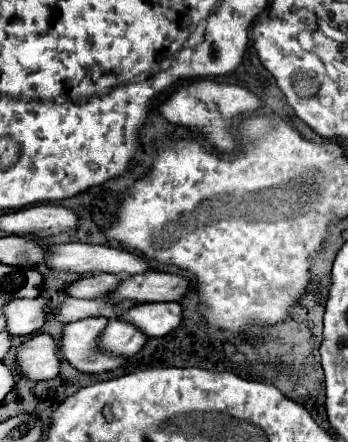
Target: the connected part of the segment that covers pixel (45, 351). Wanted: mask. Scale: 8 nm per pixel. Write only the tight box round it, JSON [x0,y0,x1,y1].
[18,334,60,380]

